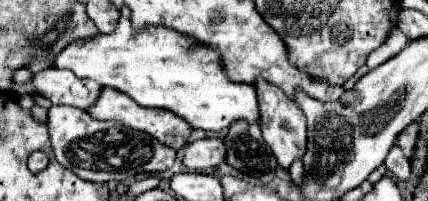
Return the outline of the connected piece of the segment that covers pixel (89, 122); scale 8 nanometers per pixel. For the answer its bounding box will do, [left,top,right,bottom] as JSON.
[48,105,176,183]

